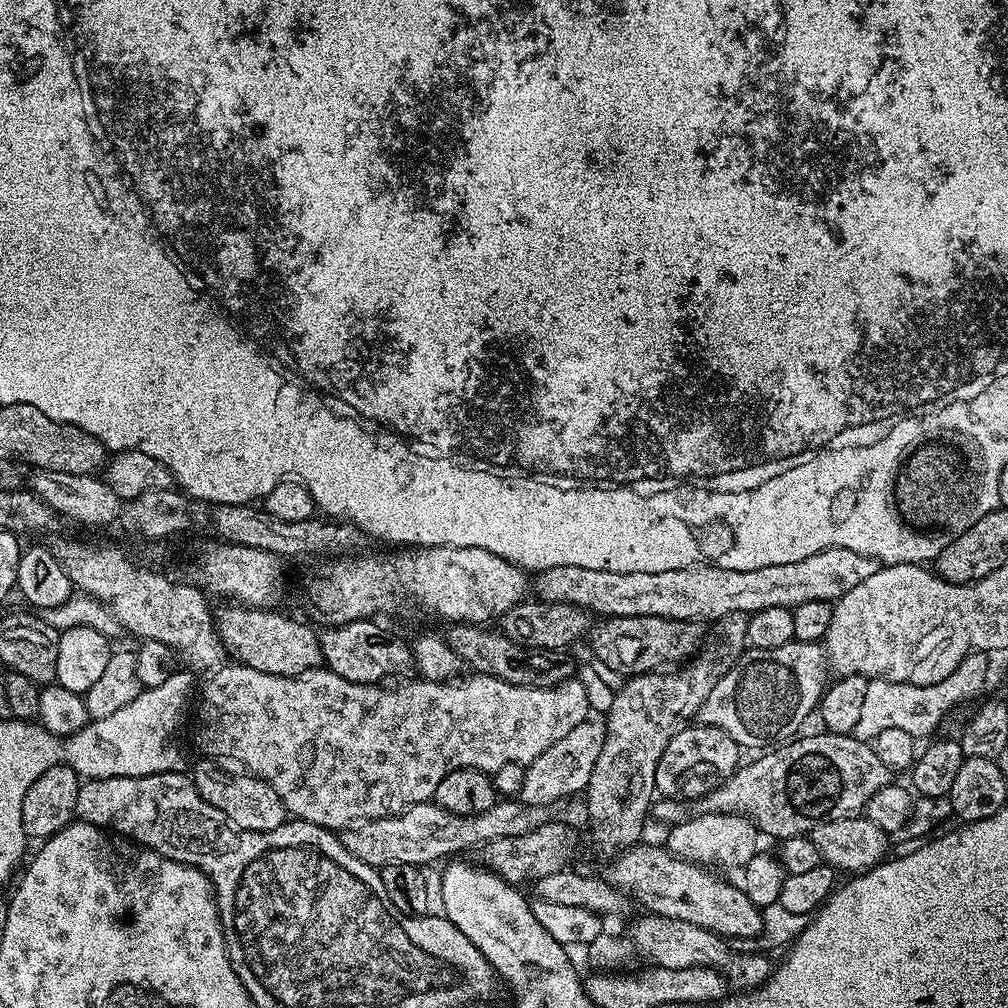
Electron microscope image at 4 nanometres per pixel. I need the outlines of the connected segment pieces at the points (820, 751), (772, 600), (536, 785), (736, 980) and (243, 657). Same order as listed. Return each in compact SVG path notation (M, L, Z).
M820 730L817 736L803 736L781 743L776 746L778 748L773 747L768 750L770 752L761 753L762 756L750 764L741 765L719 787L703 797L703 809L747 815L763 835L765 833L781 841L811 834L818 826L822 826L822 822L834 822L838 818L863 813L870 798L874 798L874 794L878 794L878 790L887 784L893 783L893 773L882 762L882 758L874 754L871 743L858 740L852 734L839 736L827 730Z
M827 548L802 562L782 566L762 566L762 570L726 570L712 564L661 572L615 572L586 570L586 566L554 566L535 577L534 592L541 600L578 606L597 617L657 616L671 620L718 622L735 612L754 613L770 606L796 608L802 602L827 600L835 602L854 586L874 574L878 561L866 554L845 548Z
M589 718L574 726L566 738L554 742L554 746L549 746L541 756L534 758L534 762L525 767L522 788L518 793L519 800L530 806L553 806L558 800L572 796L575 792L583 793L590 782L594 762L597 761L598 754L602 753L604 734L605 721L600 718Z
M644 914L632 924L631 947L641 952L655 967L673 968L714 968L724 976L729 985L736 990L751 990L764 983L772 974L773 961L759 956L756 952L735 952L728 948L729 941L710 931L709 928L694 926L694 922L682 922L678 918Z
M235 602L223 606L225 608L217 607L214 612L216 633L223 642L225 651L235 661L279 677L297 677L306 670L323 665L320 639L310 625L299 624L298 621L283 616L280 610L250 608Z

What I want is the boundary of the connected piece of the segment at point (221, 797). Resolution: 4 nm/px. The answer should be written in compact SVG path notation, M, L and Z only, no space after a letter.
M200 758L200 761L191 769L190 775L198 794L210 802L222 814L226 814L229 824L245 832L269 832L278 830L286 822L286 813L282 798L264 780L251 774L239 774L240 776L231 776L228 772L223 772L221 765L212 758Z

